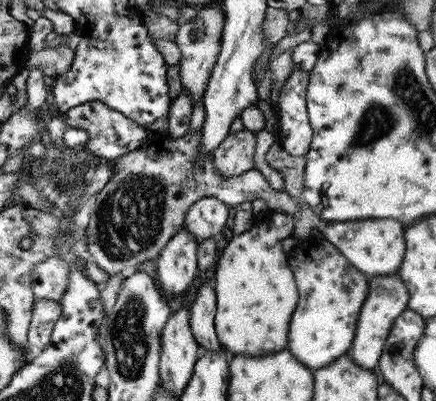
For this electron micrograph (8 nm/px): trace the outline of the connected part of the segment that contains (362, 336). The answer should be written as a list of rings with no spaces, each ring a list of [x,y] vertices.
[[[398,273],[371,278],[369,284],[371,290],[359,314],[357,333],[349,352],[356,364],[368,370],[375,370],[378,367],[378,361],[382,357],[386,339],[390,335],[394,322],[409,308],[410,291],[407,283],[403,281]]]

